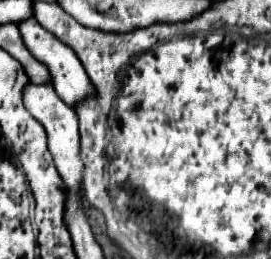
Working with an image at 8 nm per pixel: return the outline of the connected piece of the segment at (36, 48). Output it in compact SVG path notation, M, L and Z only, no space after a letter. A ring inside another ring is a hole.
M33 17L31 21L23 21L23 25L17 25L19 31L21 31L21 37L23 37L23 43L25 47L31 51L31 55L41 61L47 69L49 69L49 75L51 75L51 83L55 87L55 93L59 93L59 97L67 103L67 105L75 105L81 97L87 97L93 93L91 89L91 81L81 65L81 61L77 59L77 55L73 53L71 47L67 47L63 41L55 39L53 33L49 33L47 29L43 29Z

